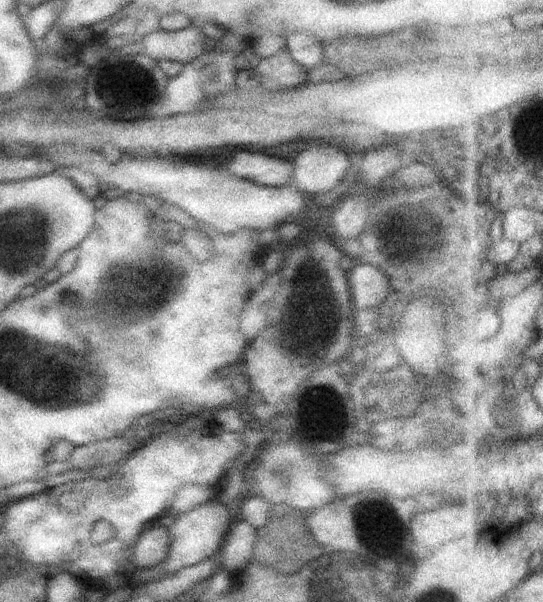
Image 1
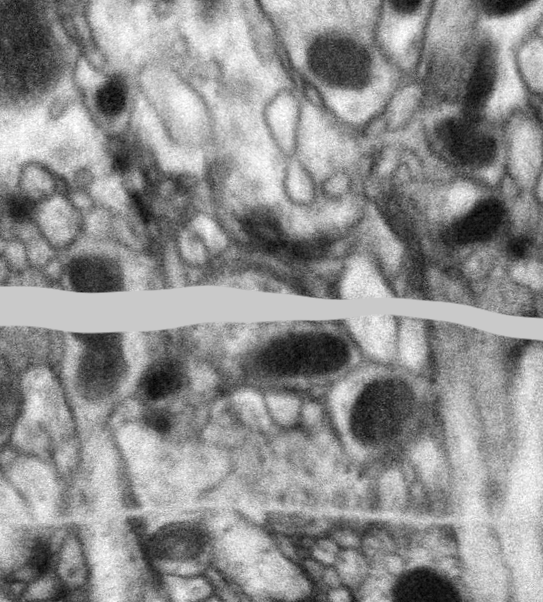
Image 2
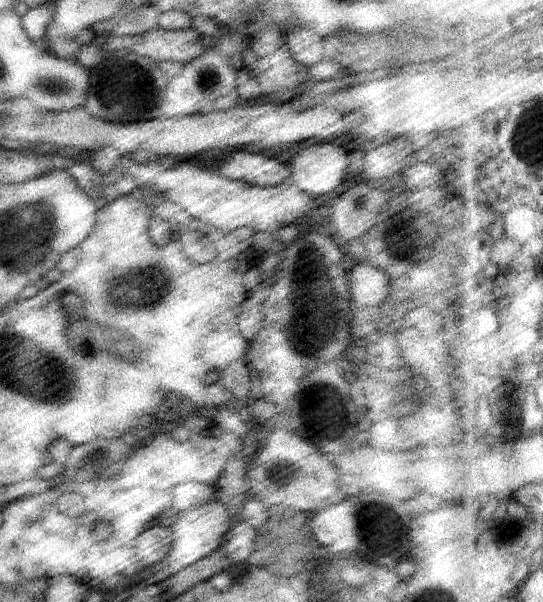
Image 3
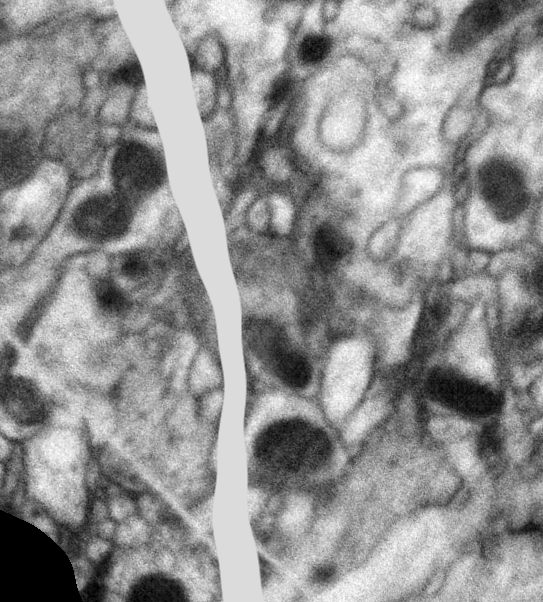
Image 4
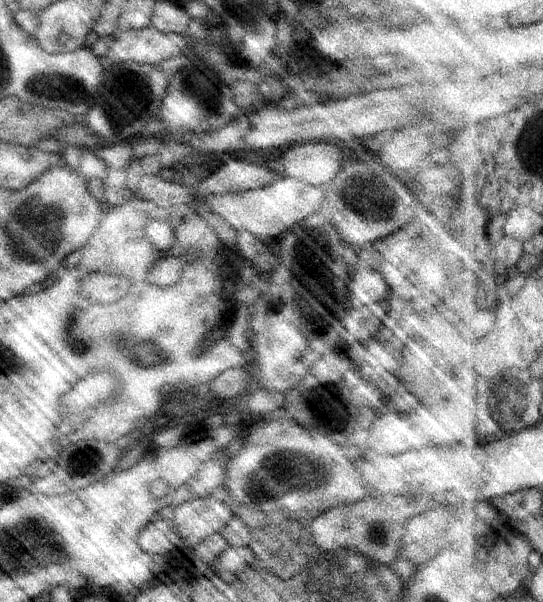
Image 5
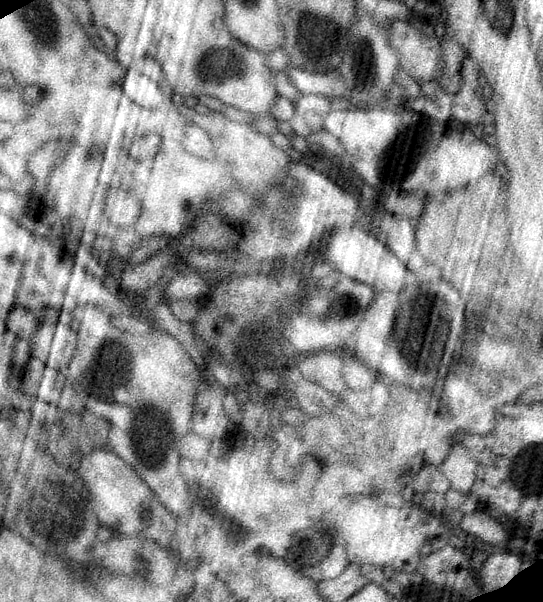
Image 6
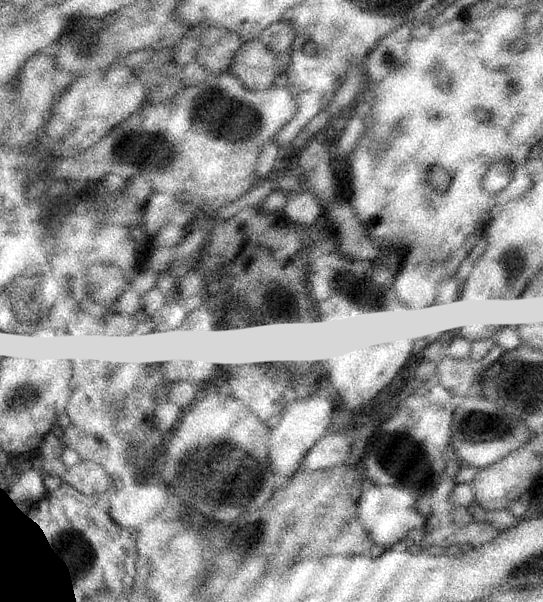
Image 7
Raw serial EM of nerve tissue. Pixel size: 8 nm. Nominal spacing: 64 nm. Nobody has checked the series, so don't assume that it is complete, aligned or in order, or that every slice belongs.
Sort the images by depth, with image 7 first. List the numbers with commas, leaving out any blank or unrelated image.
7, 6, 4, 2, 5, 3, 1

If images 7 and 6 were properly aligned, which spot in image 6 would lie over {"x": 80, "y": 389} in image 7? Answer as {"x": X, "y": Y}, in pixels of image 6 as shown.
{"x": 371, "y": 482}

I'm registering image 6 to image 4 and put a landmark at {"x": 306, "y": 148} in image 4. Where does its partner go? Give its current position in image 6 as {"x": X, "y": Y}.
{"x": 131, "y": 243}

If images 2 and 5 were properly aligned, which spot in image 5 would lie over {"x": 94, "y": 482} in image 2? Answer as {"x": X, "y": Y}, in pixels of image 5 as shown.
{"x": 433, "y": 480}

